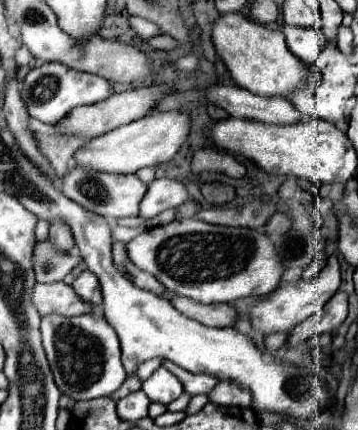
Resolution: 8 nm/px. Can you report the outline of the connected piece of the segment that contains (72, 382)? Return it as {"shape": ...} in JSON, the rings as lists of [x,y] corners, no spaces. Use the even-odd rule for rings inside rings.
{"shape":[[[45,316],[41,320],[41,338],[55,384],[63,394],[75,400],[93,400],[113,394],[125,382],[119,338],[105,316]]]}

